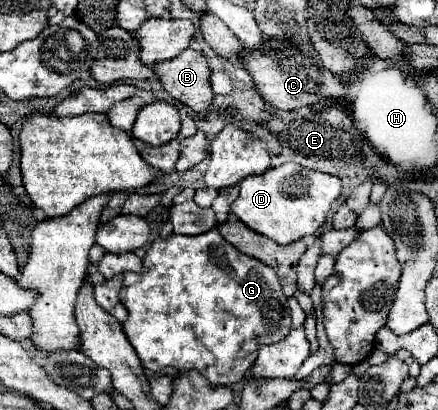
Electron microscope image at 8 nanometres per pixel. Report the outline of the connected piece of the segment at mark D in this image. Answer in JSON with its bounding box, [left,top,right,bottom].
[231,162,341,244]

